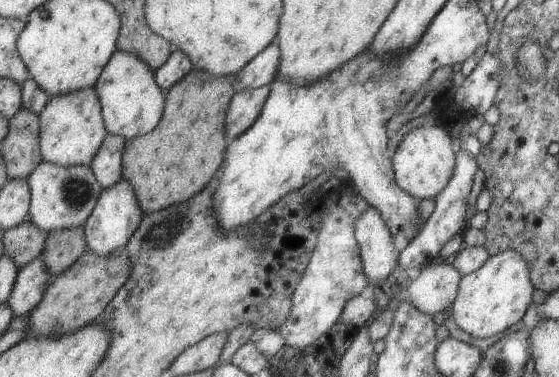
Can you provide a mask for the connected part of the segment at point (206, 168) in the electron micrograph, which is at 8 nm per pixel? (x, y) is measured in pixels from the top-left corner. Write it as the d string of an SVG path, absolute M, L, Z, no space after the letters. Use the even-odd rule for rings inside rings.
M193 67L182 77L180 83L171 85L165 92L166 109L163 109L164 117L160 119L158 127L150 131L148 135L133 137L126 141L123 153L123 178L126 178L134 188L135 196L138 198L144 215L190 199L217 176L224 163L227 150L224 117L226 117L232 96L236 92L234 87L236 76L236 74L230 74L216 77Z

